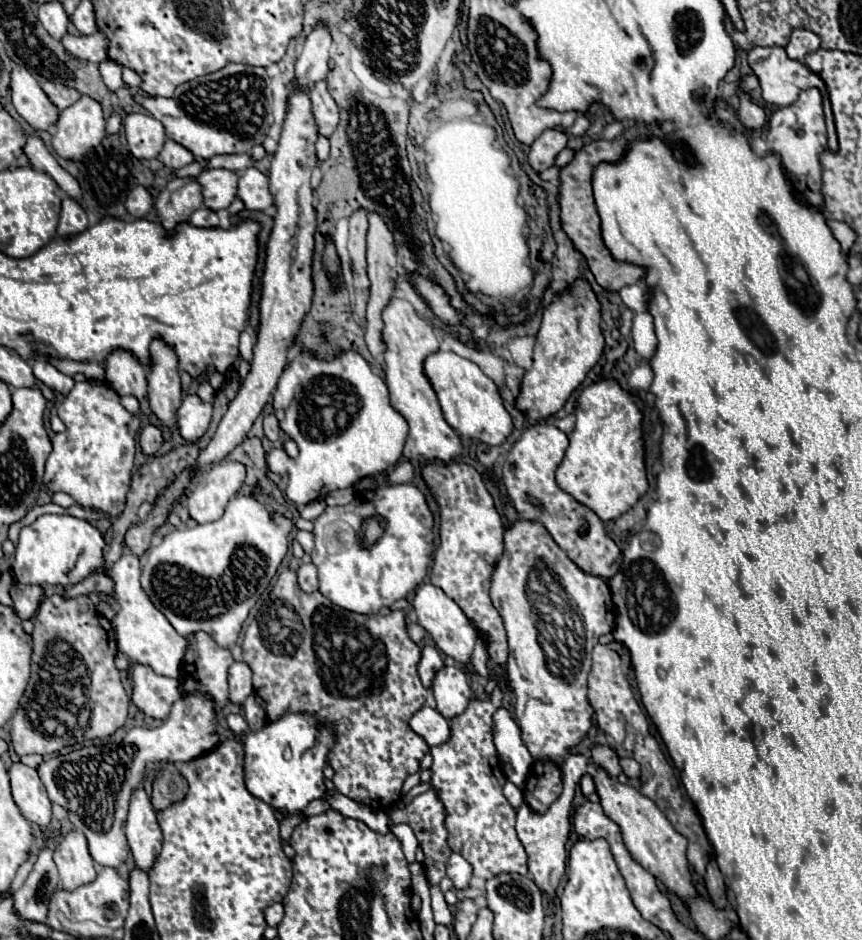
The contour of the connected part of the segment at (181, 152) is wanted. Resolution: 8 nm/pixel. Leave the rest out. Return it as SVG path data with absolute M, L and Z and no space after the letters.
M167 140L157 158L159 158L165 166L169 166L169 168L173 168L173 170L183 168L183 166L187 166L187 164L191 164L191 162L195 160L195 156L193 156L187 148L183 148L181 144L177 144L175 140Z

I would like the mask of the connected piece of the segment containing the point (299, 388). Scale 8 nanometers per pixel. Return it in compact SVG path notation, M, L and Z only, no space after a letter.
M343 352L331 362L299 354L279 378L273 408L281 430L297 442L299 456L281 464L279 456L269 456L267 466L287 476L287 498L295 504L309 504L365 476L387 472L401 458L407 422L393 410L385 382L357 352Z

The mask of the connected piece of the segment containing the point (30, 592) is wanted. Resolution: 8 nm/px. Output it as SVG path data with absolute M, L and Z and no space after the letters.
M15 584L11 588L11 598L15 604L15 612L21 620L33 618L35 610L41 604L43 596L43 586L25 586L25 584Z

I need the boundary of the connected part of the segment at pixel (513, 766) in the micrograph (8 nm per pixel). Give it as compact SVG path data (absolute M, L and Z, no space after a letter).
M503 706L497 708L493 714L493 744L501 758L507 780L513 782L519 790L525 790L533 758L523 744L519 724L511 718L511 712L505 710Z

